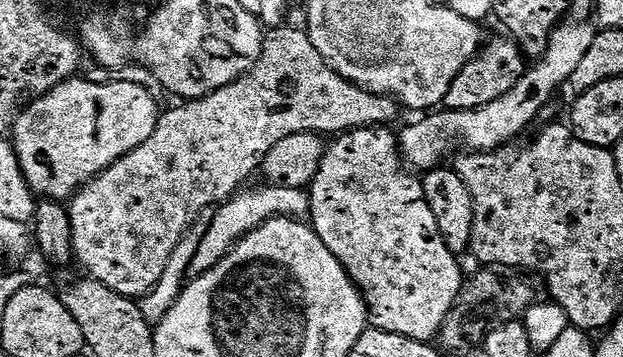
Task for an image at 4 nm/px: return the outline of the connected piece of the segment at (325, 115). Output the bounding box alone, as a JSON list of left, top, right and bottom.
[70,27,397,298]

